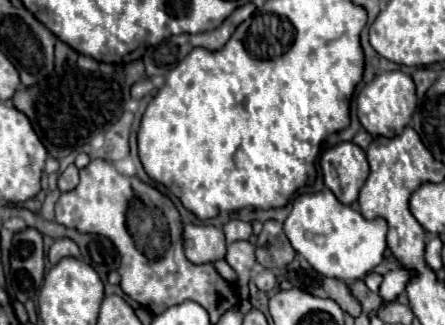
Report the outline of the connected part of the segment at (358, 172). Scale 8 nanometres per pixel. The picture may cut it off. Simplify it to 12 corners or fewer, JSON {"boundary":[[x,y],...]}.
{"boundary":[[342,142],[320,158],[324,184],[342,204],[370,172],[364,150]]}

